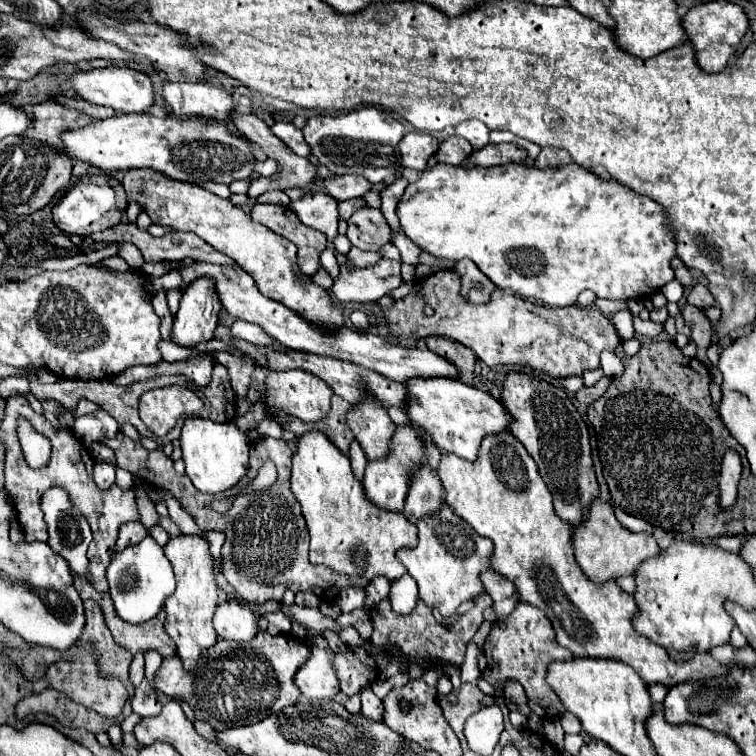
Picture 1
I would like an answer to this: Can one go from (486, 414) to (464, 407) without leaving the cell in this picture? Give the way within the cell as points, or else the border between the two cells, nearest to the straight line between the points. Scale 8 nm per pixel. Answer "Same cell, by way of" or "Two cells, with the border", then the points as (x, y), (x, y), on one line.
Same cell, by way of (464, 418)

